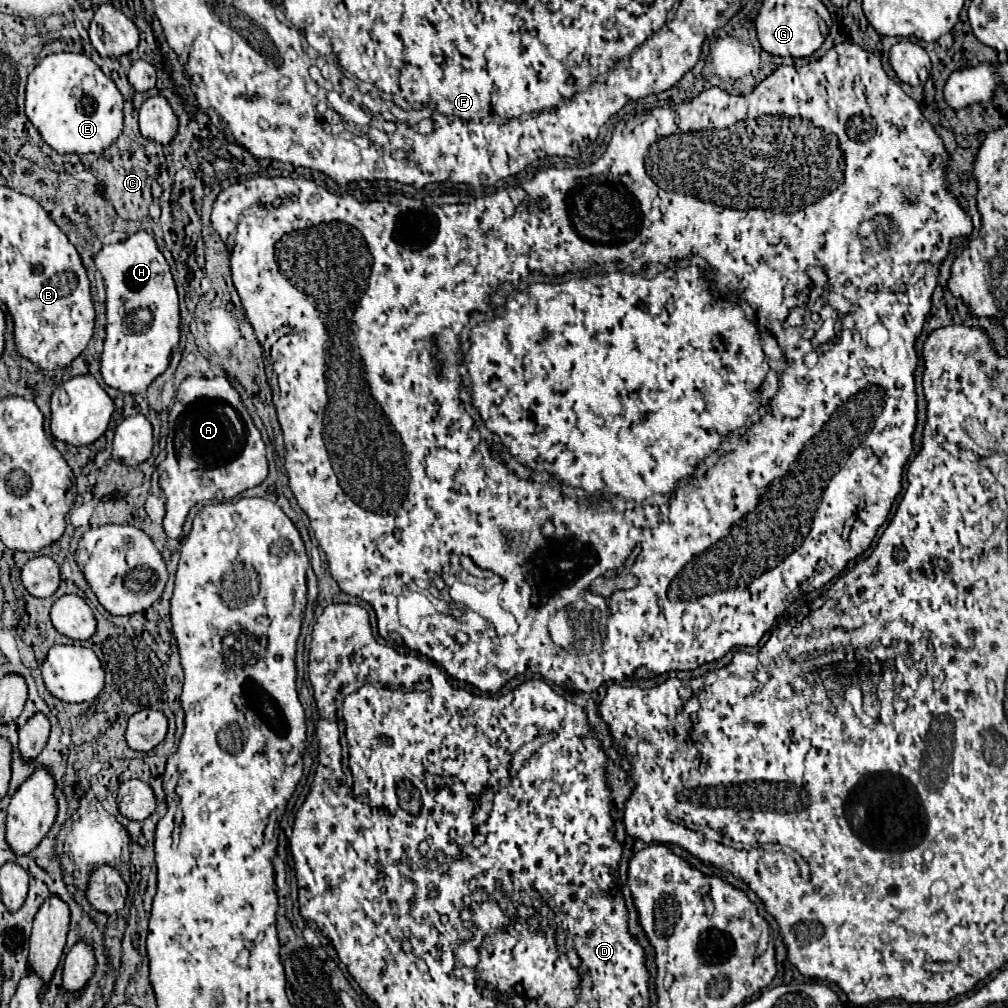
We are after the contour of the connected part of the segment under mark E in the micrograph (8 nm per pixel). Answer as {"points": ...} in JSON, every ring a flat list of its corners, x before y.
{"points":[[52,53,28,75,26,115,58,153,100,153,122,133,122,93,90,57]]}

